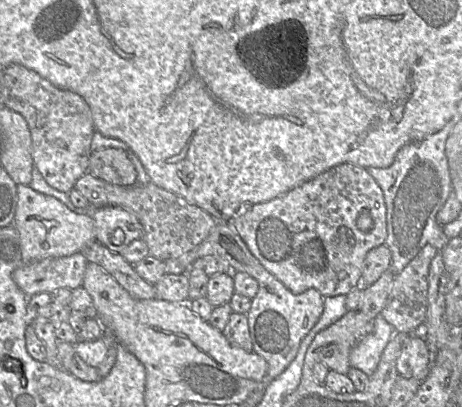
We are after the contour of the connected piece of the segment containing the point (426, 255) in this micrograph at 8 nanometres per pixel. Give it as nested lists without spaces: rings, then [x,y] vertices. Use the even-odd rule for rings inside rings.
[[[426,245],[403,271],[395,276],[386,305],[381,312],[381,315],[393,327],[395,333],[420,334],[428,307],[430,265],[438,252],[434,246]]]

